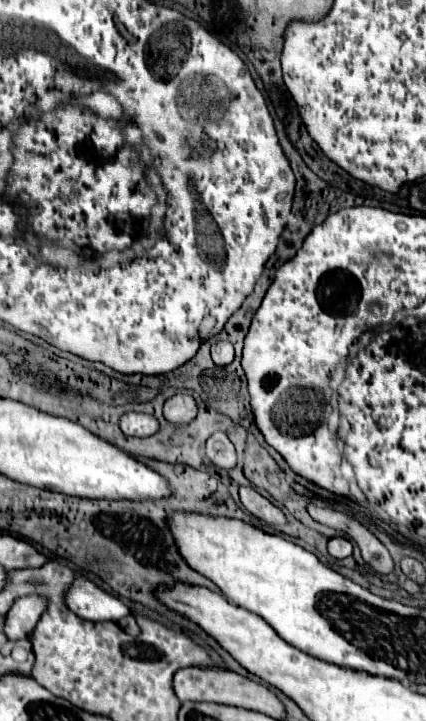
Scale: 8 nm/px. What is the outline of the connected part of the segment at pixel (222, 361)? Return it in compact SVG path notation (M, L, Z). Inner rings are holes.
M217 342L211 346L211 358L217 366L227 366L233 362L233 346L229 342Z

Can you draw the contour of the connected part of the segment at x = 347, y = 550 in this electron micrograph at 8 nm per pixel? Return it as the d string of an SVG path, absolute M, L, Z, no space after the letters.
M337 536L337 538L329 540L329 554L333 558L347 558L347 556L351 556L351 552L353 552L353 546L347 538Z

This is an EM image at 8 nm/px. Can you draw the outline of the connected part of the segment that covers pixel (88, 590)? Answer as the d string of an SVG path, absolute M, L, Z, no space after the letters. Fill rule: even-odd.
M79 576L65 594L67 606L85 620L115 620L129 616L129 608L115 596L103 592L99 586Z

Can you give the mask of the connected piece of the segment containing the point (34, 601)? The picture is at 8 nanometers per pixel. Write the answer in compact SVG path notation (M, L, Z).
M23 596L19 598L11 610L5 614L5 628L3 632L7 634L7 638L13 638L13 640L21 640L21 638L27 638L39 616L45 612L47 608L47 600L39 598L39 596Z

